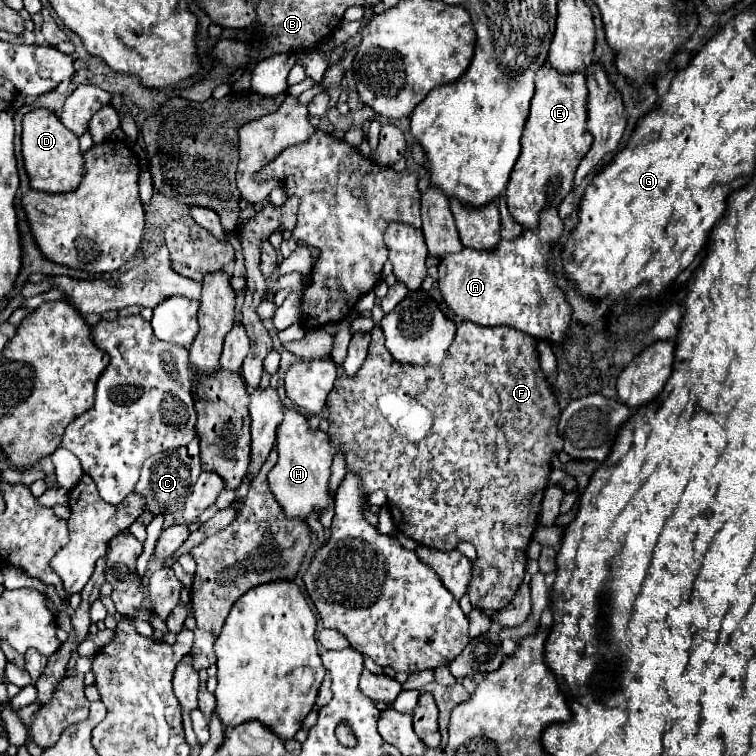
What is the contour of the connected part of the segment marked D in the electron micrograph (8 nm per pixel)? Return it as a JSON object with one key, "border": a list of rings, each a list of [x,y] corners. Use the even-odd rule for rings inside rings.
{"border":[[[32,109],[22,121],[22,155],[30,175],[30,187],[48,193],[66,193],[80,185],[84,177],[84,157],[80,151],[78,137],[60,123],[58,115],[50,109]]]}

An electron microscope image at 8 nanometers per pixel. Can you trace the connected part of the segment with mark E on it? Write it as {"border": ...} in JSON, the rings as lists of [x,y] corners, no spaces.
{"border":[[[550,63],[536,73],[536,93],[532,97],[528,123],[524,125],[522,153],[506,187],[508,211],[524,229],[534,229],[540,211],[544,207],[558,207],[572,191],[576,167],[592,145],[592,135],[586,129],[586,99],[584,73],[562,75],[554,71]]]}

